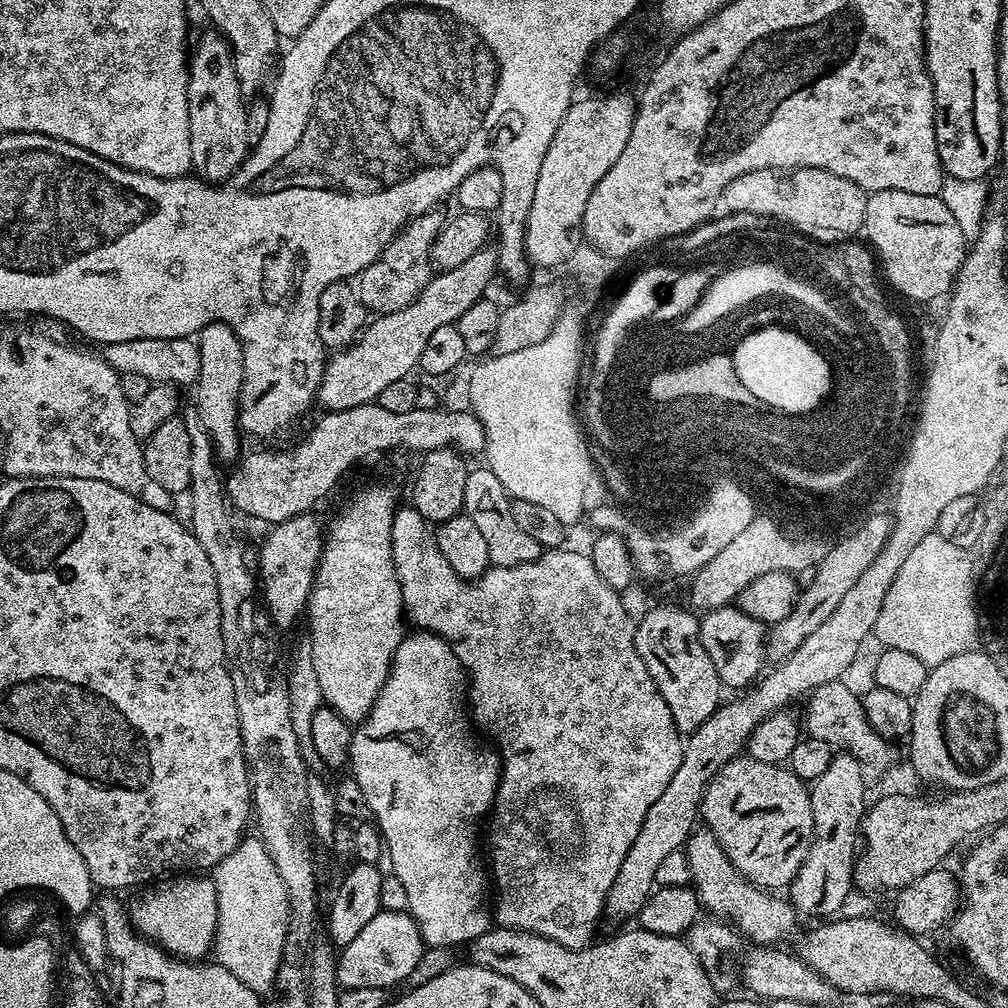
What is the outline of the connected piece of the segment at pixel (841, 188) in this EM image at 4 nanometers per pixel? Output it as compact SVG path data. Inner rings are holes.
M763 168L734 178L718 198L716 212L768 215L811 241L836 245L863 229L868 198L862 186L850 182L850 178L830 174L830 170L794 168L787 174L777 174L771 168Z

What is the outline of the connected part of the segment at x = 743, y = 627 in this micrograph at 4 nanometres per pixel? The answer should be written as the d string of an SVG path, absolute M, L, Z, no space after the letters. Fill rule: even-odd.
M738 606L707 609L699 621L700 641L706 654L710 654L710 662L714 662L714 670L718 670L721 685L725 689L747 689L766 664L766 626L758 618L750 618L750 614Z

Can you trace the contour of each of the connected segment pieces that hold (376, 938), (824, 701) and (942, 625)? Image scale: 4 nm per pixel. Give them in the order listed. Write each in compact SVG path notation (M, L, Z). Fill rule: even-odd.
M379 911L370 922L366 922L366 927L354 938L354 942L343 945L338 956L336 965L336 982L341 989L354 987L380 987L391 986L399 982L407 981L408 975L418 962L421 953L426 945L420 938L420 931L412 917L407 912L386 912Z
M835 680L812 689L806 703L808 703L808 709L805 710L804 716L802 712L802 724L807 735L822 738L827 744L855 756L861 764L869 769L888 768L899 756L902 756L901 749L899 752L892 745L895 743L889 737L878 734L878 730L874 730L870 726L863 699L859 695L855 696L844 685L844 682Z
M931 532L910 550L894 574L882 610L878 610L875 639L880 639L884 648L907 650L929 666L946 664L958 654L973 651L978 635L973 627L971 589L968 562L958 546L946 542L939 532Z

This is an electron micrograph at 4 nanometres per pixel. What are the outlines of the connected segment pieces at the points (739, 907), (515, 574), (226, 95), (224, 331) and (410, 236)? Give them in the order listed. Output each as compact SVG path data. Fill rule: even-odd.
M700 826L693 831L686 845L690 874L692 875L691 887L695 888L701 905L708 908L713 917L724 918L730 921L733 928L741 937L752 939L756 946L776 946L796 928L798 913L783 895L773 894L771 891L758 888L750 884L737 868L726 858L718 838L710 829Z
M411 506L397 507L394 514L394 526L390 530L390 546L394 554L394 570L398 574L398 582L402 590L402 602L407 619L416 623L417 629L425 632L433 632L436 636L442 637L452 649L460 664L464 668L467 679L470 681L470 716L473 721L481 729L485 728L490 735L493 736L495 747L500 753L500 785L496 791L496 799L492 802L492 811L490 813L490 821L492 820L492 829L488 832L488 844L492 847L492 868L490 864L490 876L496 879L496 908L494 904L494 920L501 928L517 928L518 930L526 930L538 934L542 938L550 938L554 942L558 942L567 948L587 948L593 943L596 932L595 920L605 915L606 909L604 903L608 897L610 886L614 886L614 878L618 878L618 869L622 866L622 858L626 858L626 850L630 850L630 846L634 846L634 838L638 838L638 830L642 830L642 818L646 818L646 810L650 810L650 806L654 806L655 800L662 795L662 790L666 790L666 785L670 783L670 778L674 778L674 774L678 771L678 765L682 763L682 754L684 753L684 740L682 733L674 726L674 718L670 714L670 706L666 706L666 698L662 698L662 694L658 690L658 686L654 682L654 678L650 678L650 670L646 670L646 662L642 662L642 658L636 649L636 629L634 627L633 617L628 617L628 608L623 604L621 593L616 592L610 586L606 586L606 582L602 582L602 574L598 574L598 570L594 570L594 562L591 555L587 551L575 552L569 546L561 546L558 548L550 548L541 551L538 558L534 558L532 562L522 562L516 566L502 566L501 568L490 566L484 571L483 576L477 576L475 580L464 580L456 573L454 566L450 566L450 562L446 562L446 557L442 555L442 550L438 550L438 542L434 535L434 528L426 518L422 516L415 508Z
M208 32L189 57L187 104L191 160L201 179L223 182L243 164L250 150L246 142L246 102L233 64L232 48L218 32Z
M213 320L211 324L200 329L198 343L200 345L200 377L194 385L194 391L196 391L194 412L199 416L202 426L208 431L215 455L221 461L232 459L235 461L241 455L240 439L242 439L240 391L246 367L242 358L242 342L230 325L224 324L221 320Z
M433 210L409 220L407 226L398 233L382 250L382 254L370 266L366 266L358 277L360 300L367 311L383 314L402 310L420 297L421 290L428 285L434 275L432 247L445 217ZM360 283L360 284L359 284Z

